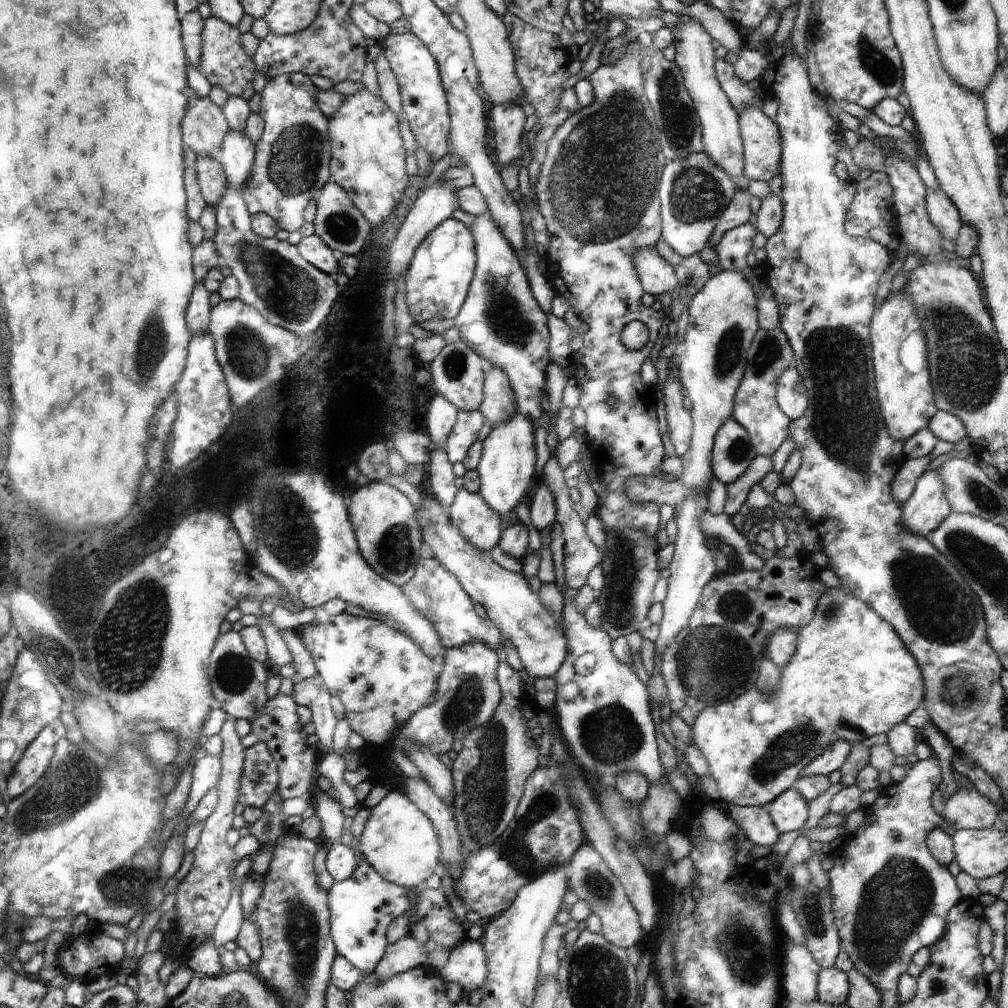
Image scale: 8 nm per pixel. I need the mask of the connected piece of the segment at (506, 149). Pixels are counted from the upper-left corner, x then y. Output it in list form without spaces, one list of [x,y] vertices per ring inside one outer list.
[[[518,104],[491,107],[494,164],[498,164],[498,170],[520,158],[524,122],[528,122],[526,114]]]

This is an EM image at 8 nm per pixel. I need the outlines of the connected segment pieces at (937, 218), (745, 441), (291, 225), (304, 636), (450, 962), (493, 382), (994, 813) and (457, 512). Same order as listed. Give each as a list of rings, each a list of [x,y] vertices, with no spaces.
[[[942,188],[930,190],[929,196],[926,196],[926,204],[930,220],[941,230],[942,236],[955,241],[963,225],[956,205]]]
[[[728,420],[717,432],[712,467],[713,476],[722,484],[732,484],[748,470],[748,464],[756,456],[750,439],[746,428],[742,428],[742,424],[738,424],[736,420]]]
[[[297,73],[268,79],[261,92],[259,114],[264,122],[263,134],[255,144],[254,162],[242,186],[242,196],[251,214],[268,214],[286,232],[304,226],[302,214],[306,204],[330,178],[330,121],[318,108],[319,91],[308,74]]]
[[[343,613],[329,616],[326,622],[302,626],[297,633],[310,652],[324,686],[344,704],[344,719],[348,718],[352,730],[362,735],[367,746],[391,745],[400,728],[434,699],[437,674],[433,660],[406,633],[376,618]]]
[[[480,936],[464,940],[452,948],[441,971],[448,982],[460,984],[466,992],[482,988],[487,978],[487,956]]]
[[[494,364],[486,372],[485,400],[479,410],[491,426],[508,420],[517,412],[517,396],[510,386],[509,377],[506,372],[502,372],[502,368]]]
[[[966,788],[958,789],[952,797],[945,800],[942,815],[945,824],[951,824],[956,830],[960,829],[984,829],[993,828],[996,818],[998,818],[999,809],[995,804],[988,800],[987,796],[980,794],[976,789],[968,790]]]
[[[458,489],[449,512],[450,520],[474,548],[490,552],[501,540],[500,514],[478,492]]]

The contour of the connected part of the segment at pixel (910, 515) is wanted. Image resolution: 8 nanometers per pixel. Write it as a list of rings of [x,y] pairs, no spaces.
[[[928,470],[916,481],[914,492],[908,500],[902,504],[902,524],[912,532],[926,537],[930,532],[934,532],[948,518],[952,511],[948,497],[944,493],[946,490],[945,481],[942,480],[937,470]]]

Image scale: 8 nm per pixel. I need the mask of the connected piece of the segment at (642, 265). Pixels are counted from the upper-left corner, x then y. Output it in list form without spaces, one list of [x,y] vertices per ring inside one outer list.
[[[642,248],[634,254],[633,261],[648,294],[659,298],[662,294],[669,295],[678,286],[675,268],[658,254],[656,248]]]

